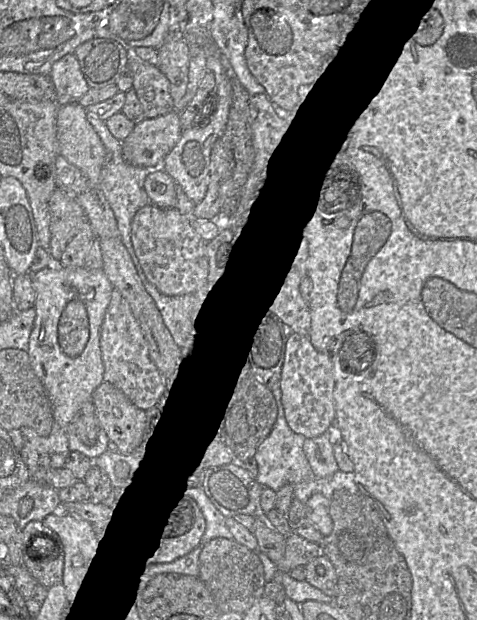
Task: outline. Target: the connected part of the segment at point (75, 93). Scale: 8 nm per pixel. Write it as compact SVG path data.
M68 53L54 62L49 76L59 105L78 102L90 89L74 53Z

